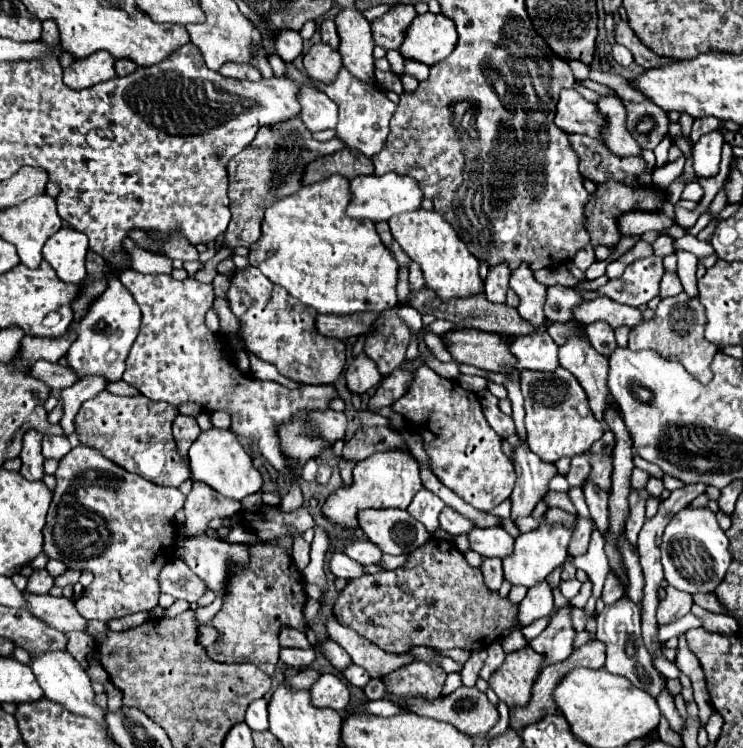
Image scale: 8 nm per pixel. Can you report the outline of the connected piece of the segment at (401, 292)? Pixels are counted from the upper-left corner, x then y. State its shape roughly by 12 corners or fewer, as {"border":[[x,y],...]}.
{"border":[[399,268],[397,296],[399,304],[407,304],[409,284],[407,268]]}

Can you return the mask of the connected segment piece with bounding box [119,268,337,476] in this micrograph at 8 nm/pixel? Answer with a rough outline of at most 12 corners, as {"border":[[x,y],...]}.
{"border":[[133,268],[143,312],[123,380],[149,400],[227,410],[281,474],[279,426],[335,386],[241,372],[205,324],[211,284]]}

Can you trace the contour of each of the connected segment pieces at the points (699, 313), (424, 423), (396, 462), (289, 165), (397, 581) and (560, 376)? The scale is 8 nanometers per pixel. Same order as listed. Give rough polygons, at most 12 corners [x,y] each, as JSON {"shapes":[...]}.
{"shapes":[[[685,292],[663,298],[629,348],[679,360],[701,384],[717,352],[705,308]],[[429,366],[393,410],[435,476],[477,510],[510,497],[513,462],[475,392]],[[403,448],[375,452],[353,468],[325,516],[357,526],[363,508],[401,508],[423,488]],[[303,120],[257,132],[227,166],[225,246],[261,238],[265,206],[303,188],[309,162],[341,150]],[[453,542],[349,580],[333,612],[385,652],[487,648],[519,604]],[[569,370],[521,372],[527,444],[541,460],[603,436]]]}

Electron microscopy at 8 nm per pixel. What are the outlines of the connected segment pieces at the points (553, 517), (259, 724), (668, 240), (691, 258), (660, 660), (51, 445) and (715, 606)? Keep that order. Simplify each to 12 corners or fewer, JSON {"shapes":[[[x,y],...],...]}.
{"shapes":[[[549,508],[549,524],[574,524],[576,516],[561,508]],[[267,700],[249,704],[245,722],[251,730],[267,730]],[[660,235],[652,244],[654,254],[664,258],[675,252],[674,239]],[[677,250],[679,276],[691,296],[697,292],[695,270],[699,258]],[[661,654],[653,662],[665,678],[679,678],[681,670],[675,662]],[[43,436],[43,456],[61,460],[71,450],[67,436]],[[693,594],[693,602],[709,612],[723,612],[717,596]]]}

